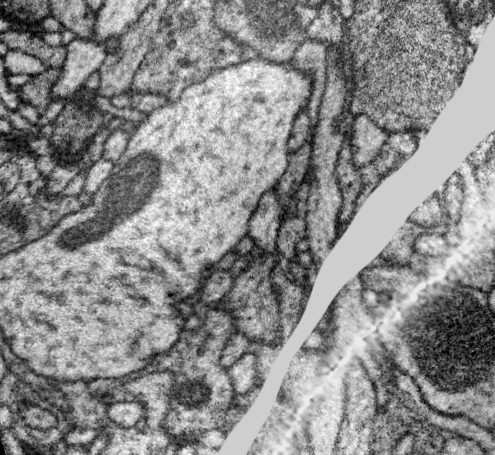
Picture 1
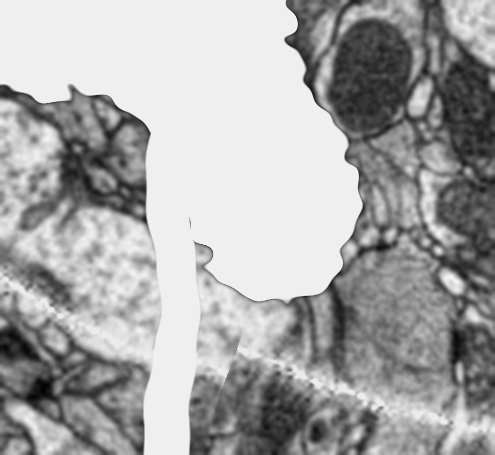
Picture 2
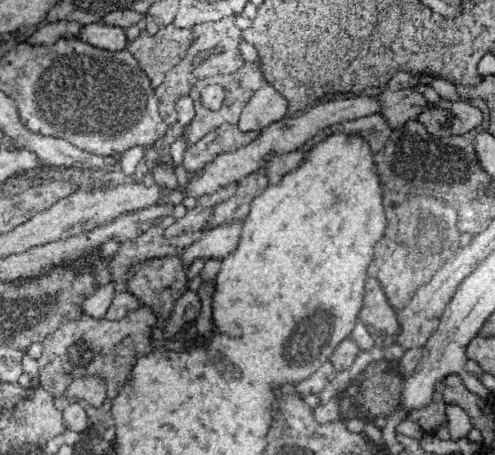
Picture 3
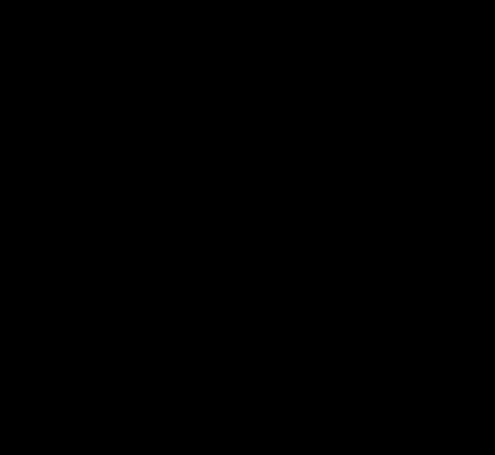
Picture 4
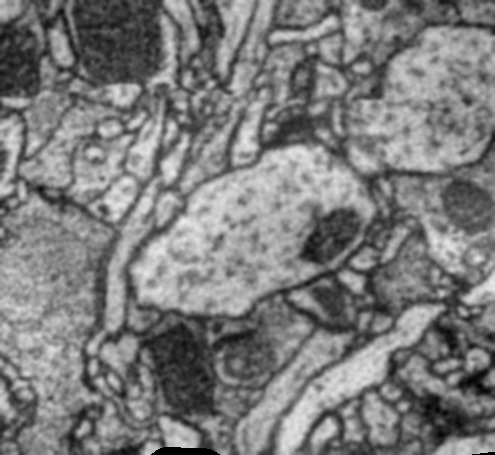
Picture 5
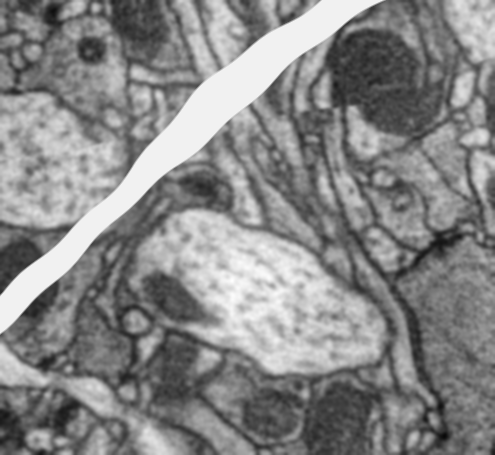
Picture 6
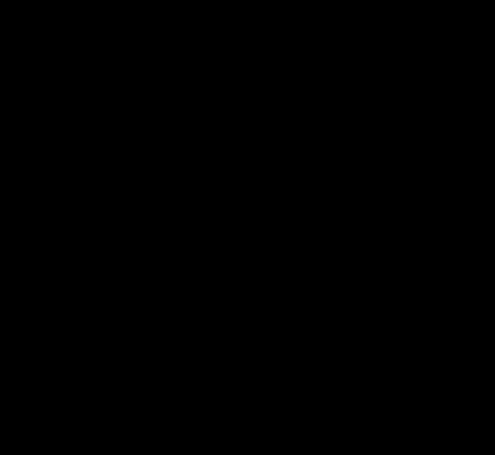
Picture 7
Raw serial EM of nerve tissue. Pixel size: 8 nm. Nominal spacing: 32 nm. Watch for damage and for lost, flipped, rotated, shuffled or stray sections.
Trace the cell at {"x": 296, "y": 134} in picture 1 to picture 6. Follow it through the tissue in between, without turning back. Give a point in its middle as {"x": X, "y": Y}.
{"x": 336, "y": 257}

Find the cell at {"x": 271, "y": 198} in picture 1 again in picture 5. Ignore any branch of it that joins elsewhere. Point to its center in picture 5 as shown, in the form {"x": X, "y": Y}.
{"x": 245, "y": 147}

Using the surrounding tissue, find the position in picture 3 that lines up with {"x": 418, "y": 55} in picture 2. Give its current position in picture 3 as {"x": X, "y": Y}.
{"x": 64, "y": 45}

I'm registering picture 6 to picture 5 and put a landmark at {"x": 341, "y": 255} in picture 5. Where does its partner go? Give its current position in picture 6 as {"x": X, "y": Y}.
{"x": 158, "y": 316}

